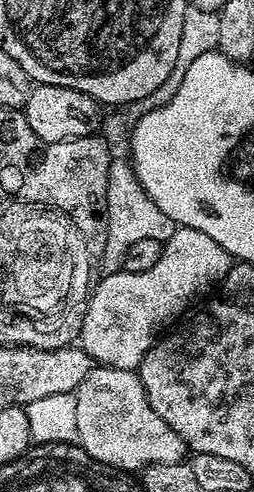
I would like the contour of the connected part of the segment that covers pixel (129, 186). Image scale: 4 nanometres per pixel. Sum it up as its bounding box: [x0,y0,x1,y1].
[100,157,175,276]

